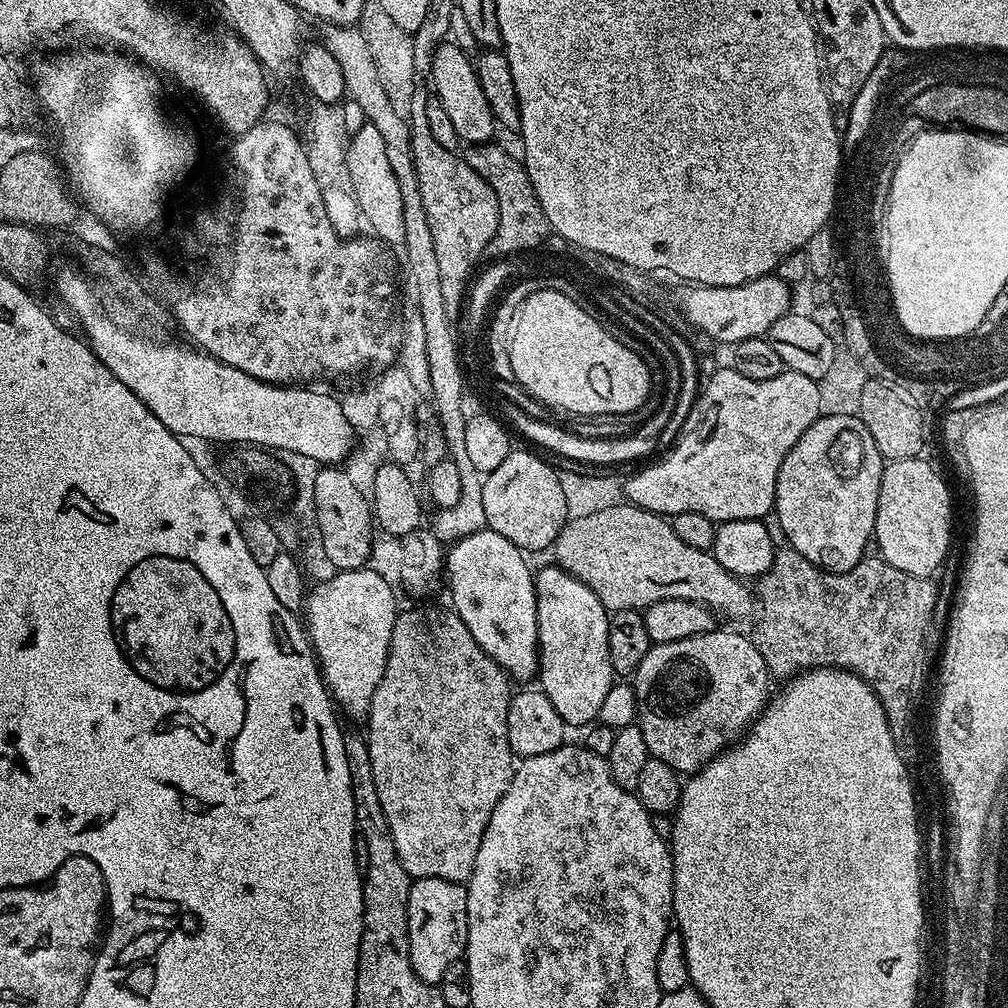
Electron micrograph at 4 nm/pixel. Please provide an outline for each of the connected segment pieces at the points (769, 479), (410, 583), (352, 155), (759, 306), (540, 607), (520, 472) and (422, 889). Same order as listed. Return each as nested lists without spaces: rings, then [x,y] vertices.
[[[732,366],[721,367],[703,381],[689,416],[681,427],[679,436],[675,438],[672,446],[663,453],[665,456],[657,464],[652,464],[649,468],[634,473],[628,481],[625,482],[624,480],[622,484],[623,495],[626,497],[627,503],[637,504],[639,508],[645,508],[648,512],[655,512],[656,515],[665,518],[686,514],[686,510],[690,510],[693,514],[706,514],[706,518],[717,522],[722,520],[764,520],[767,517],[767,512],[769,515],[776,507],[776,483],[778,482],[778,470],[782,466],[782,458],[786,458],[786,454],[790,454],[794,442],[798,442],[798,438],[802,438],[802,434],[806,434],[806,430],[810,430],[812,423],[820,415],[818,383],[806,378],[806,374],[783,370],[774,378],[767,378],[766,381],[755,381],[753,378],[746,378],[745,375],[736,372]]]
[[[419,528],[406,535],[386,535],[379,533],[372,542],[369,567],[386,580],[397,593],[412,598],[424,598],[434,593],[444,580],[446,554],[443,543],[433,531]]]
[[[367,122],[357,130],[351,133],[348,142],[348,152],[345,154],[346,166],[349,168],[351,185],[354,186],[352,194],[356,198],[357,206],[360,208],[360,215],[363,223],[368,224],[373,228],[375,235],[380,238],[388,238],[384,236],[396,236],[396,238],[403,237],[403,204],[401,191],[398,190],[398,181],[394,178],[394,172],[390,168],[389,159],[386,158],[386,147],[379,134],[376,126]]]
[[[775,274],[760,276],[757,280],[747,280],[745,284],[730,286],[729,288],[706,288],[703,286],[689,287],[684,296],[684,316],[700,332],[709,336],[709,341],[717,340],[720,344],[735,346],[744,339],[767,337],[770,326],[778,322],[793,307],[793,289]]]
[[[551,567],[537,571],[534,576],[540,647],[538,688],[550,698],[565,725],[583,729],[597,719],[614,683],[608,645],[610,613],[598,602],[598,594],[590,586],[574,578],[565,568]]]
[[[514,450],[498,470],[487,473],[483,477],[482,499],[487,527],[528,554],[551,549],[570,519],[559,471],[532,452]]]
[[[446,878],[413,879],[408,891],[408,953],[414,974],[423,984],[439,985],[446,970],[465,955],[468,946],[468,889]]]

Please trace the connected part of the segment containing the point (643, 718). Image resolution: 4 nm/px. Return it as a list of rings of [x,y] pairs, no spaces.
[[[713,630],[678,642],[653,644],[630,677],[636,695],[635,723],[640,725],[651,759],[666,762],[677,774],[691,774],[725,748],[737,743],[770,699],[770,673],[747,635]]]

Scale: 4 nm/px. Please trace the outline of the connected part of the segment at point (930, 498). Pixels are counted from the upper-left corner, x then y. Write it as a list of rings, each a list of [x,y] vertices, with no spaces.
[[[924,458],[889,460],[882,474],[882,486],[878,490],[878,510],[876,511],[876,531],[874,544],[877,544],[881,560],[890,562],[898,570],[915,576],[931,577],[931,572],[940,568],[940,563],[948,556],[948,543],[952,540],[952,496],[948,484],[924,461]]]

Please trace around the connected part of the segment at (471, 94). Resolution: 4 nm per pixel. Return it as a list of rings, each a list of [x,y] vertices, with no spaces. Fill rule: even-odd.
[[[445,42],[440,44],[432,53],[430,79],[432,79],[430,88],[435,99],[440,101],[442,110],[446,110],[454,130],[458,130],[460,139],[465,145],[487,144],[495,137],[492,135],[498,132],[496,117],[492,115],[490,102],[486,102],[486,94],[482,94],[475,63],[467,54],[461,49],[456,49],[452,44]]]

